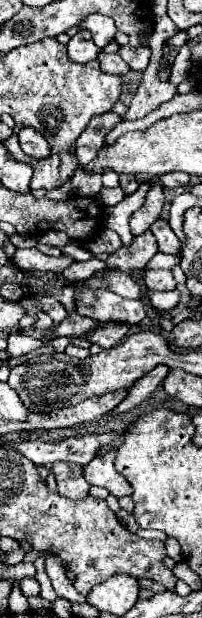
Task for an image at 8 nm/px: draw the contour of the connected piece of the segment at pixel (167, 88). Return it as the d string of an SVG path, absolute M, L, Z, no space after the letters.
M161 52L151 54L151 62L149 62L147 70L143 72L143 80L141 80L137 92L133 94L133 100L131 100L127 114L123 116L125 120L137 120L137 118L147 116L159 104L171 100L177 94L177 86L173 86L171 82L159 80L159 76L157 76L159 60L161 60Z

